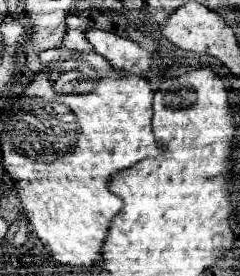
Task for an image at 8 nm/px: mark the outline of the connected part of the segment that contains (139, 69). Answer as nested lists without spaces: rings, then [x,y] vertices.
[[[95,28],[87,30],[85,38],[93,46],[93,50],[101,54],[115,70],[121,70],[121,72],[125,70],[127,74],[143,76],[151,68],[153,56],[127,38],[115,36],[105,30],[95,30]]]

